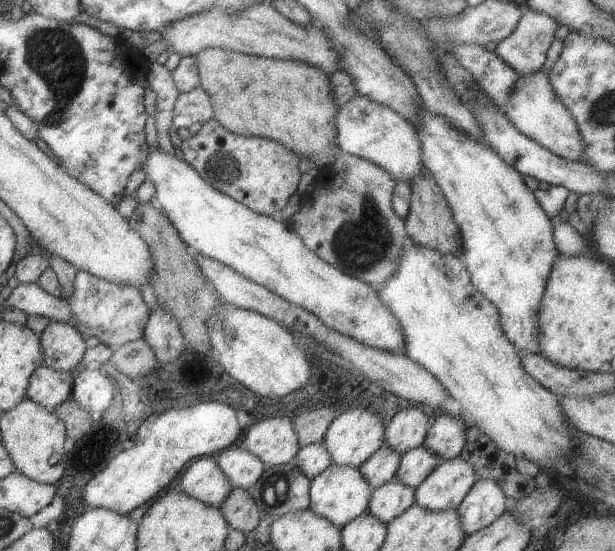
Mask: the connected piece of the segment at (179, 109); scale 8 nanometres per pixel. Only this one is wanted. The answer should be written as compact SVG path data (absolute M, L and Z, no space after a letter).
M202 86L187 93L180 93L172 109L173 125L177 129L188 129L195 122L200 122L203 125L215 118L210 95Z

